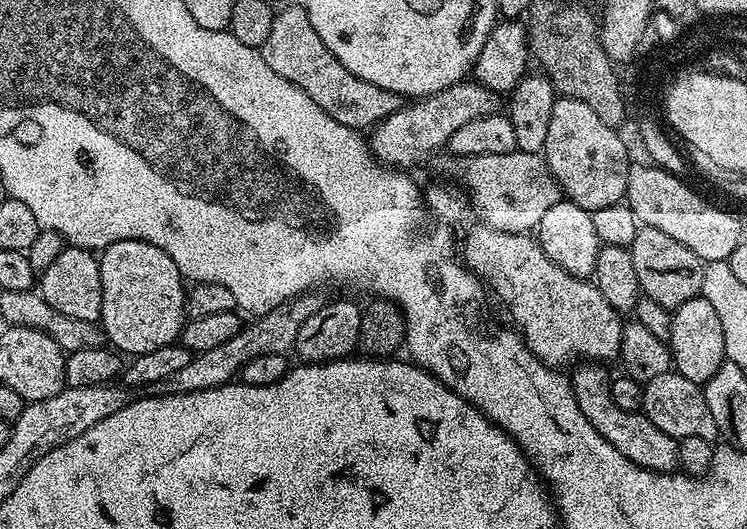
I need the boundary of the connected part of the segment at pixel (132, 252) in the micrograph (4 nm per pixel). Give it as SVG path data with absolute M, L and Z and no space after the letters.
M119 240L103 249L98 259L102 274L102 314L99 323L104 329L107 343L117 352L129 357L150 354L150 350L177 343L181 339L181 328L186 323L186 281L174 258L144 240Z

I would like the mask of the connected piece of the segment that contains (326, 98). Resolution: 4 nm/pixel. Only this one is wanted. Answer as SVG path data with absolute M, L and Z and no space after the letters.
M299 3L296 4L276 12L274 26L270 26L270 38L266 38L264 45L258 49L261 61L270 72L281 80L297 84L301 93L309 96L314 102L318 102L318 106L322 106L322 110L326 110L326 114L330 114L330 118L334 118L334 122L342 122L342 126L350 126L357 130L371 129L390 114L394 114L399 108L404 107L405 97L399 96L397 92L382 90L382 86L374 86L374 82L366 82L362 78L358 78L358 74L350 74L350 70L346 70L346 66L342 66L342 62L338 62L338 58L334 58L334 54L330 54L326 42L322 42L322 38L318 38L318 30L314 30L308 17L308 9Z

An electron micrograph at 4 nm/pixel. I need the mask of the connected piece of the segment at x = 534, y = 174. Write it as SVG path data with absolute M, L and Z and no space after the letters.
M535 152L482 154L481 156L445 155L444 168L466 193L467 203L476 211L475 219L503 232L531 233L539 229L542 214L562 198L556 179Z

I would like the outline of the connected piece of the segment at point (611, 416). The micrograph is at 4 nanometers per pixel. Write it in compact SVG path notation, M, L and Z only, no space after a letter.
M584 362L579 365L576 373L571 373L574 398L578 402L578 410L586 414L586 422L618 450L618 454L626 454L630 462L648 468L651 472L672 472L680 459L680 445L678 440L648 420L643 411L627 412L614 403L610 398L610 376L603 372L601 365L596 362Z

